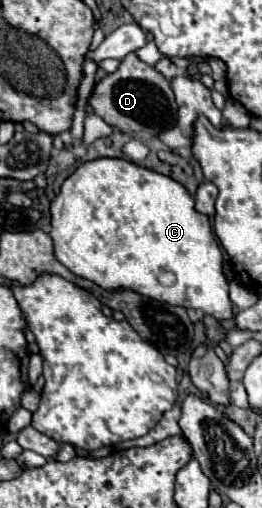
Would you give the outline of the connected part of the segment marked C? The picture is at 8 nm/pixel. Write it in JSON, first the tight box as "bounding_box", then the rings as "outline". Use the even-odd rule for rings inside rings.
{"bounding_box":[51,158,233,320],"outline":[[[97,158],[97,160],[89,160],[85,164],[81,164],[71,176],[67,176],[67,180],[63,182],[61,186],[61,192],[55,196],[55,200],[51,202],[51,238],[53,238],[53,248],[55,248],[55,258],[65,266],[69,268],[75,276],[79,278],[85,278],[85,280],[91,280],[95,282],[97,286],[109,290],[109,292],[121,292],[121,290],[133,290],[141,296],[147,296],[151,300],[157,300],[157,302],[167,302],[171,306],[183,306],[183,308],[193,308],[193,310],[205,310],[207,314],[223,320],[223,318],[233,318],[233,310],[231,310],[231,300],[229,300],[229,286],[225,282],[225,276],[221,272],[221,262],[223,262],[223,254],[221,254],[221,248],[213,236],[213,230],[211,230],[211,222],[205,214],[197,212],[195,210],[195,198],[187,192],[187,188],[173,180],[171,176],[165,176],[165,174],[159,174],[155,170],[149,170],[149,168],[143,168],[143,166],[137,166],[129,160],[123,160],[123,158]],[[159,272],[173,272],[175,274],[175,284],[171,286],[161,286],[157,282],[157,276]]]}

